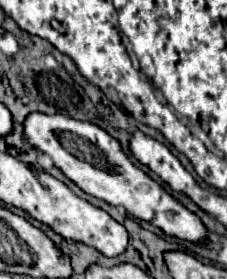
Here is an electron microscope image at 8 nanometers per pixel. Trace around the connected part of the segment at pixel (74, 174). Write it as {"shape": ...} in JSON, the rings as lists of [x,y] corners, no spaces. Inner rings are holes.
{"shape":[[[30,112],[24,118],[24,140],[40,152],[48,154],[52,162],[86,194],[100,198],[112,206],[124,206],[128,214],[162,228],[168,236],[190,242],[202,242],[208,236],[208,230],[204,228],[200,218],[188,212],[162,186],[158,186],[150,176],[146,176],[138,166],[134,166],[130,158],[122,152],[120,144],[96,124],[72,120],[60,114],[52,116],[42,112]]]}

